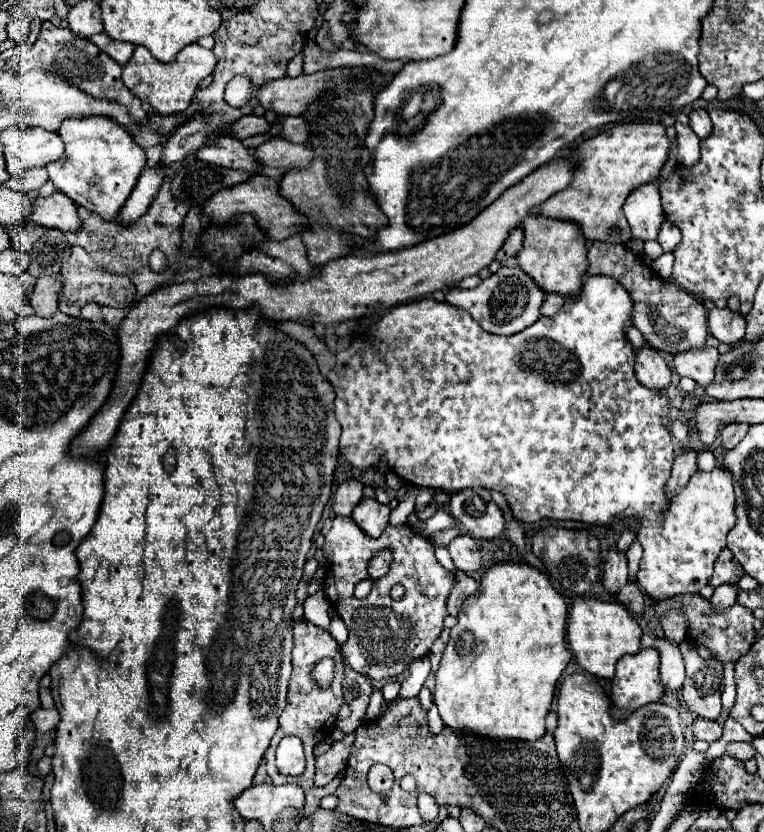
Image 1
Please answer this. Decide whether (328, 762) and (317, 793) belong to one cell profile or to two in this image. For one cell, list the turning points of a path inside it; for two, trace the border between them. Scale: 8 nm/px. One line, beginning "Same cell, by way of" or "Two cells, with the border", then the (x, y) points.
Two cells, with the border (313, 786), (326, 786), (340, 773), (340, 771), (343, 770)

